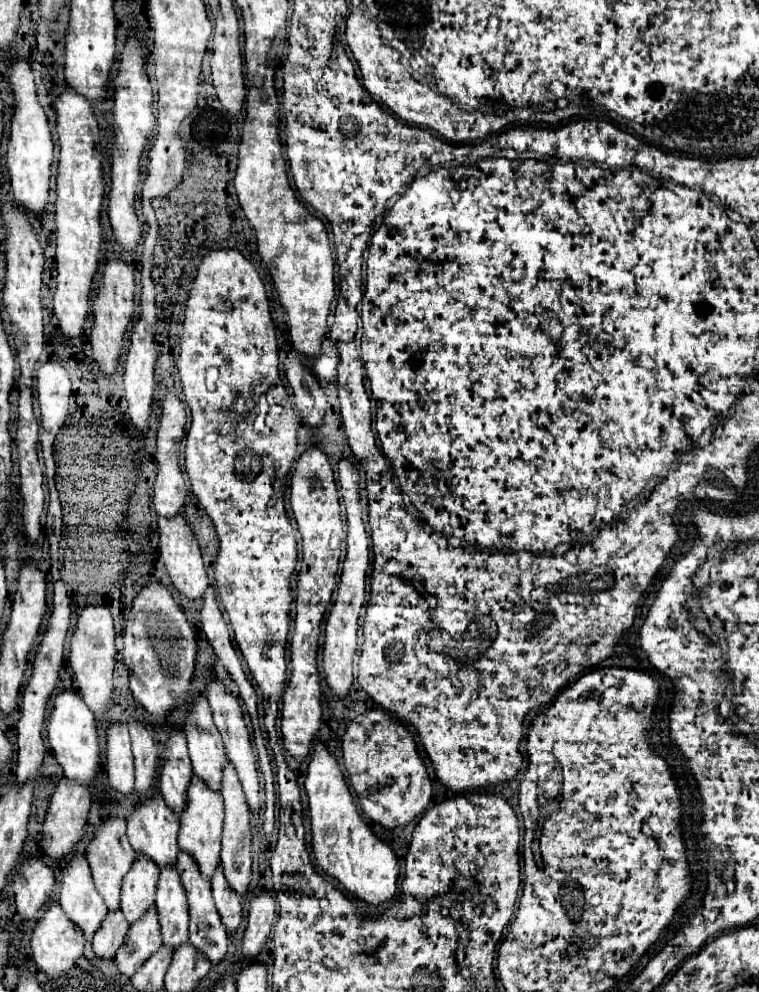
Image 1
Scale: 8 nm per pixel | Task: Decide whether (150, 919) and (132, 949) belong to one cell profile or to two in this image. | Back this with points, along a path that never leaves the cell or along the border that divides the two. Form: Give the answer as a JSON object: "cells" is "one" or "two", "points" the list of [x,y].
{"cells":"one","points":[[137,933]]}

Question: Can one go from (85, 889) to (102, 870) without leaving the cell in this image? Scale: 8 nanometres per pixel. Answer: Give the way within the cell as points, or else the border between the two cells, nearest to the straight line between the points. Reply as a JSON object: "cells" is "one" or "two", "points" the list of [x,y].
{"cells":"two","points":[[85,852],[87,860],[89,861],[89,866],[92,872],[92,877],[96,889],[99,891],[99,894],[103,896],[108,911]]}

